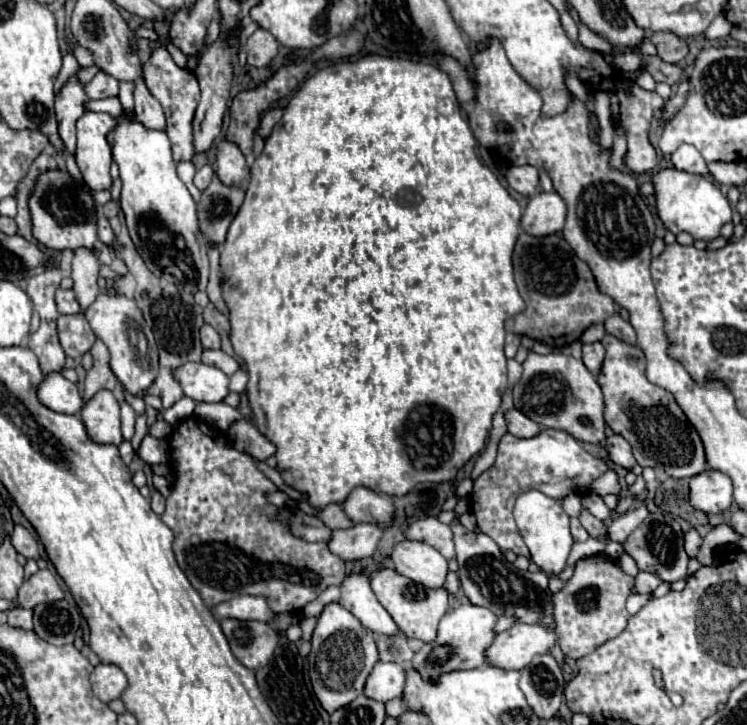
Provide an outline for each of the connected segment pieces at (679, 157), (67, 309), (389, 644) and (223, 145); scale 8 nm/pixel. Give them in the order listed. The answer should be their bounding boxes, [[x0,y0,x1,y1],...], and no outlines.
[[671,145,709,177],[55,289,81,315],[375,635,413,665],[215,139,249,185]]

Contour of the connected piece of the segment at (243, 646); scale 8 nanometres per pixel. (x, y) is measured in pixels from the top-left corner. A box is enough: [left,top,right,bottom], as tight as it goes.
[221,619,279,671]

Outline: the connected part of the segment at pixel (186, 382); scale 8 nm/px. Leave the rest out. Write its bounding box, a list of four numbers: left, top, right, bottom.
[173,363,229,403]

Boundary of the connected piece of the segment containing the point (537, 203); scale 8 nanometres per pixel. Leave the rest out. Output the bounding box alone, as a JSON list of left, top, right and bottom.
[521,191,565,235]

